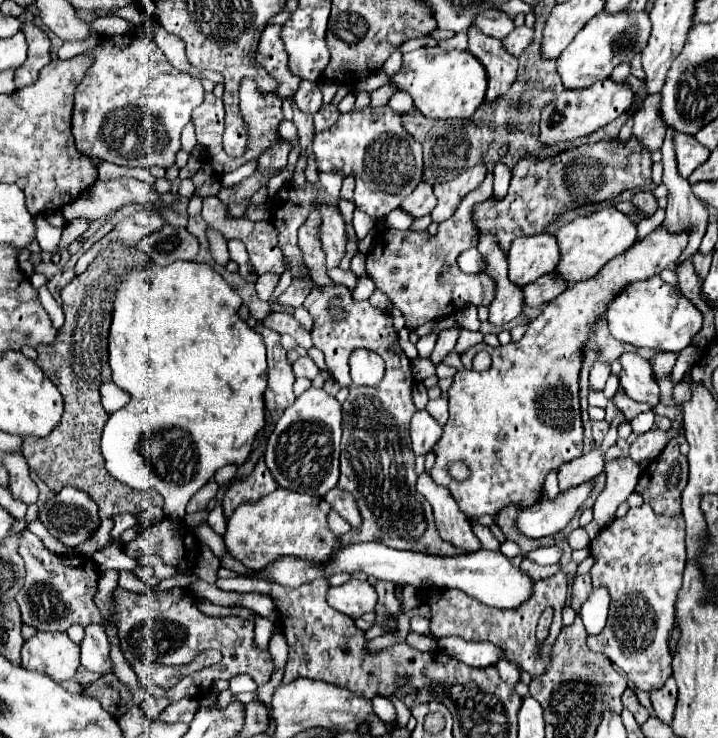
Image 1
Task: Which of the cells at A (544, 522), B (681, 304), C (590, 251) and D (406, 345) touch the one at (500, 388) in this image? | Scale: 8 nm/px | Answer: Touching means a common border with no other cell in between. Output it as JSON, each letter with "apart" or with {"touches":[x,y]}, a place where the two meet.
{"A":{"touches":[535,503]},"B":{"touches":[625,288]},"C":{"touches":[603,265]},"D":"apart"}

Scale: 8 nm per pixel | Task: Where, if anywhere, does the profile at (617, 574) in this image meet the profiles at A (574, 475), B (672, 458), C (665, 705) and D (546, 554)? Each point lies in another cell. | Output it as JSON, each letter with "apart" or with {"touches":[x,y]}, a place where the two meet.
{"A":"apart","B":{"touches":[660,514]},"C":{"touches":[661,685]},"D":"apart"}

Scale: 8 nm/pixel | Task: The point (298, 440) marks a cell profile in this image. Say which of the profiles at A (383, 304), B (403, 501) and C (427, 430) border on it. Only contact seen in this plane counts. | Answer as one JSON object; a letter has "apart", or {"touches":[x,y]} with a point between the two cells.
{"A":"apart","B":{"touches":[340,445]},"C":"apart"}

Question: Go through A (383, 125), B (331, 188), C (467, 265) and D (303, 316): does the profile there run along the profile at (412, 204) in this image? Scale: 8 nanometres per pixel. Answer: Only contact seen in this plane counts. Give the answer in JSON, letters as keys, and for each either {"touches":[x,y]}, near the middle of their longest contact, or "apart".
{"A":{"touches":[409,194]},"B":"apart","C":"apart","D":"apart"}

